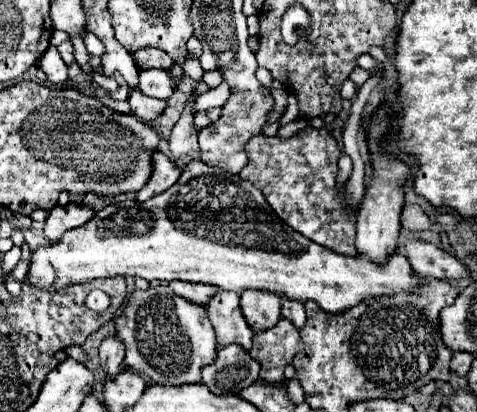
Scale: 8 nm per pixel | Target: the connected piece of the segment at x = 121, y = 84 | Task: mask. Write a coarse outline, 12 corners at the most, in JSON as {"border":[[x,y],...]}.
{"border":[[121,74],[112,76],[118,83],[118,89],[108,94],[114,100],[126,100],[129,97],[128,85]]}

